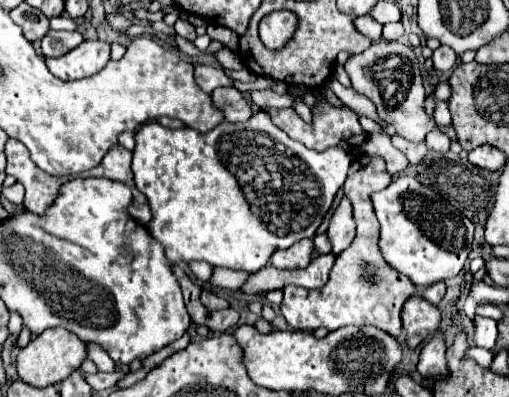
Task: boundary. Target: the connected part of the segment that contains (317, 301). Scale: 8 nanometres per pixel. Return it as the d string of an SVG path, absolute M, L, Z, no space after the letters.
M361 154L351 162L349 176L345 180L345 194L353 204L353 216L357 222L357 236L347 250L343 250L335 266L331 270L329 282L319 290L307 290L299 286L285 286L283 288L283 302L281 314L287 324L295 330L309 330L327 328L337 330L343 326L377 326L379 330L391 334L393 338L401 336L401 308L409 296L415 294L415 286L409 278L399 274L397 270L389 268L383 262L379 250L379 220L375 218L375 210L371 206L371 192L383 190L391 184L391 174L387 174L385 162L379 156Z

